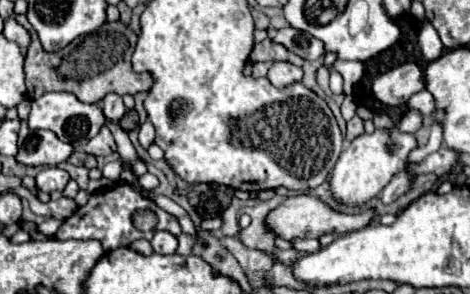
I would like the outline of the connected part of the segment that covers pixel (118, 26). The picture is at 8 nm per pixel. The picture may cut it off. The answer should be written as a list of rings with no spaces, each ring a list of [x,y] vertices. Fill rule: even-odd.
[[[16,16],[18,24],[22,24],[30,36],[32,42],[28,46],[28,54],[24,60],[24,76],[26,76],[26,88],[28,88],[28,98],[40,98],[46,92],[72,92],[78,100],[82,102],[98,102],[106,94],[114,92],[118,96],[124,94],[138,94],[138,92],[148,92],[154,84],[154,78],[150,74],[136,74],[132,70],[130,58],[132,50],[136,46],[138,36],[124,24],[124,22],[104,22],[94,34],[84,36],[74,40],[70,46],[62,48],[60,52],[48,54],[42,50],[38,36],[26,16]]]

